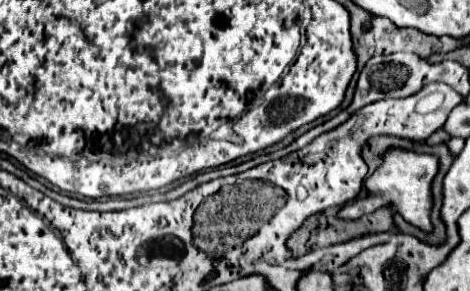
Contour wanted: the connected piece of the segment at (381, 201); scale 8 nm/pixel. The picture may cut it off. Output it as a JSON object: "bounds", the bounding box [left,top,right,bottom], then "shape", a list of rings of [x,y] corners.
{"bounds":[337,148,439,232],"shape":[[[387,148],[381,154],[381,160],[383,160],[383,164],[365,182],[365,188],[369,194],[363,200],[359,198],[353,204],[345,204],[337,216],[343,220],[357,220],[363,216],[363,212],[371,214],[379,208],[389,206],[393,212],[399,212],[409,224],[417,226],[423,232],[431,232],[433,230],[433,224],[431,224],[431,208],[433,208],[431,186],[433,186],[437,172],[439,172],[439,158],[433,154],[417,154],[413,150]]]}

